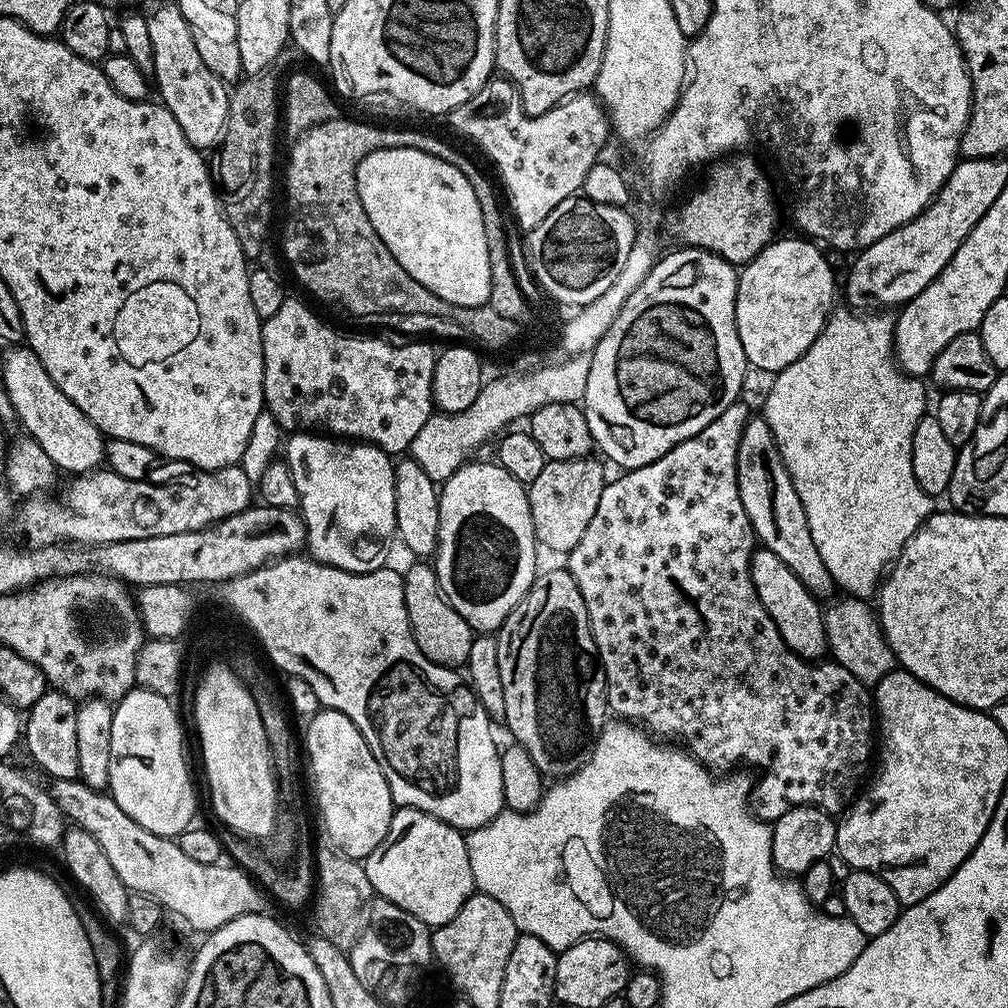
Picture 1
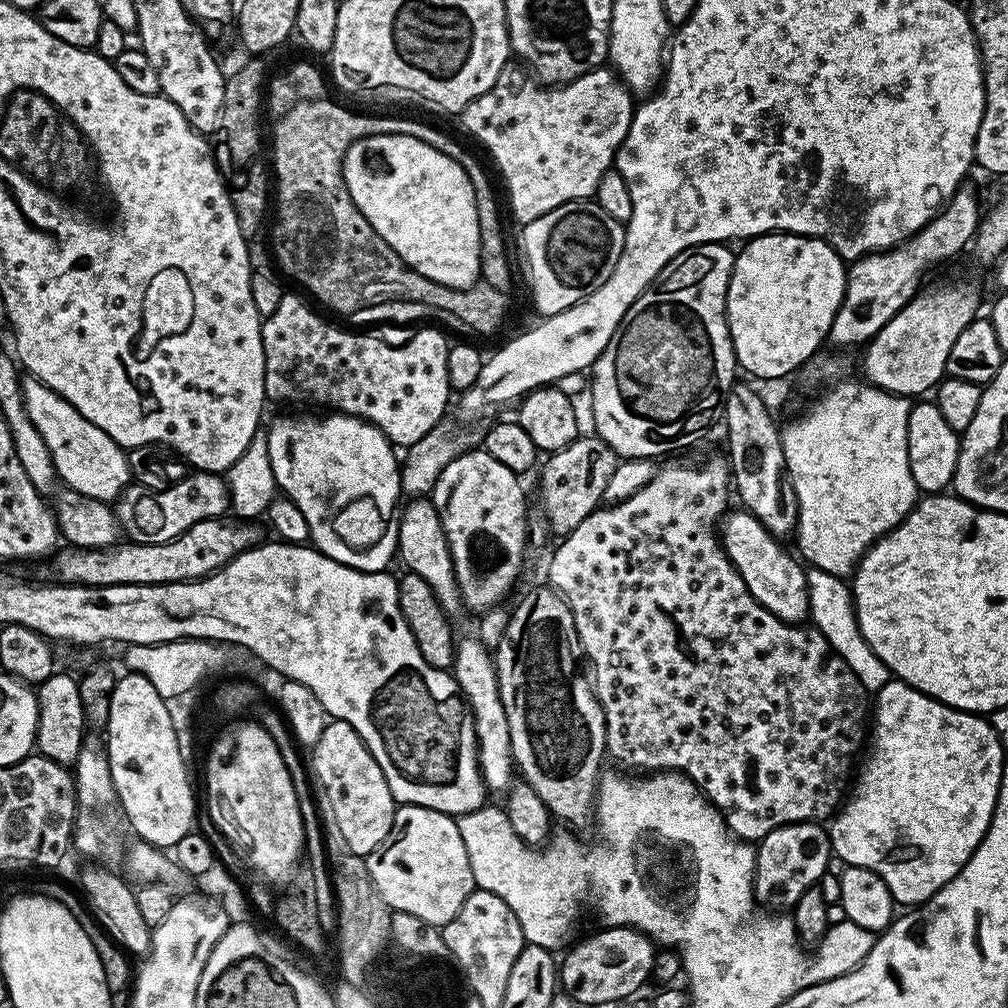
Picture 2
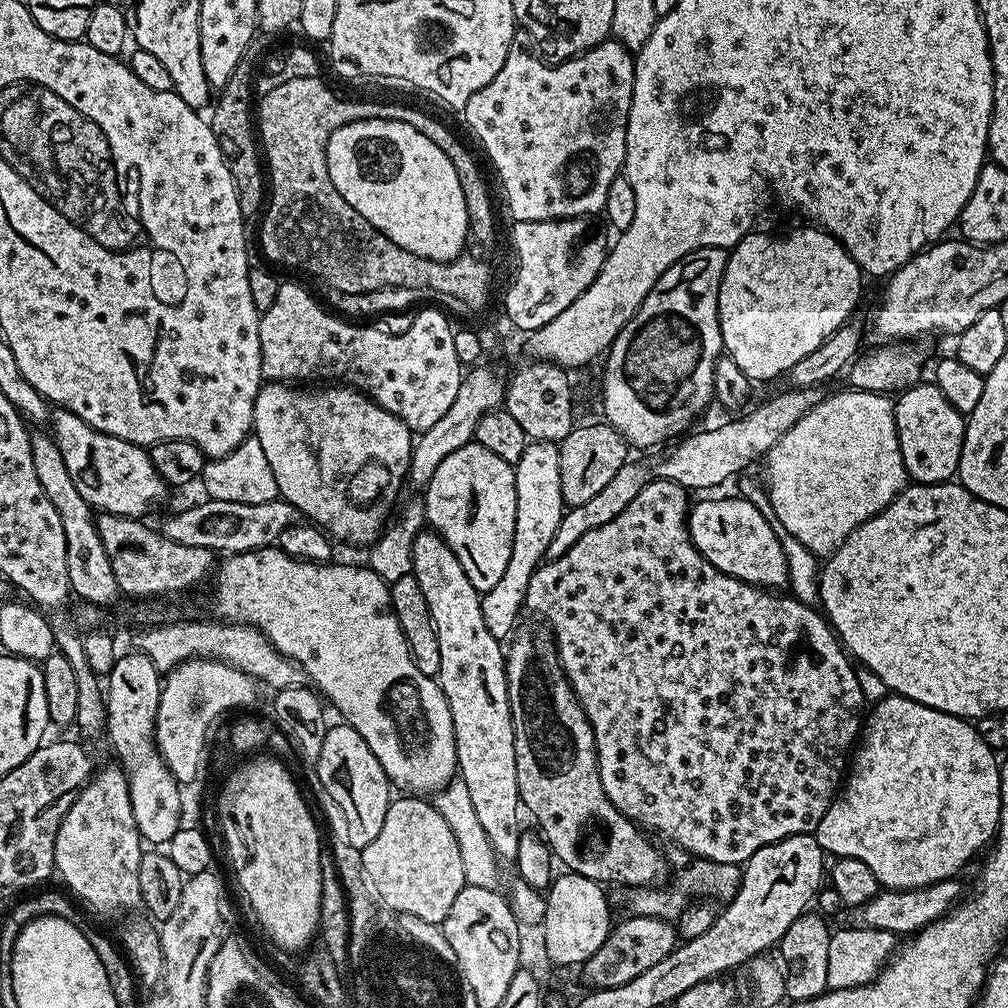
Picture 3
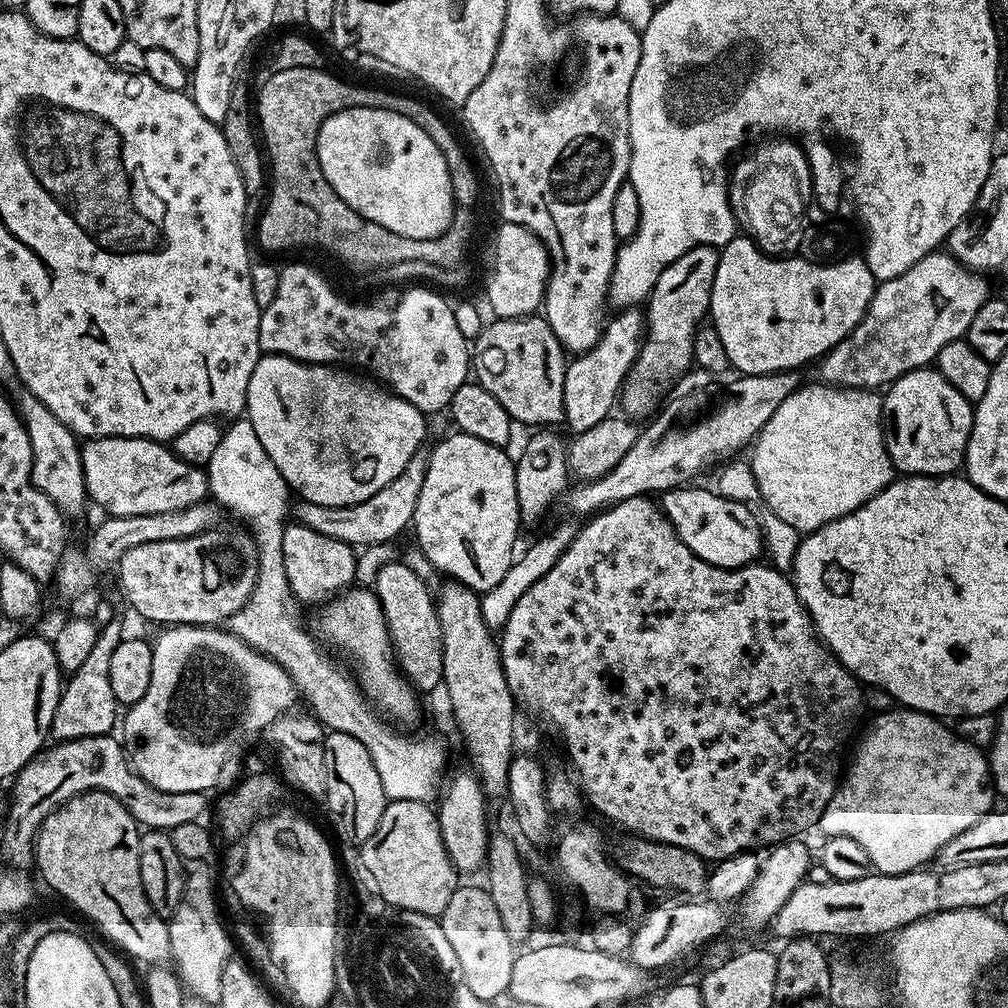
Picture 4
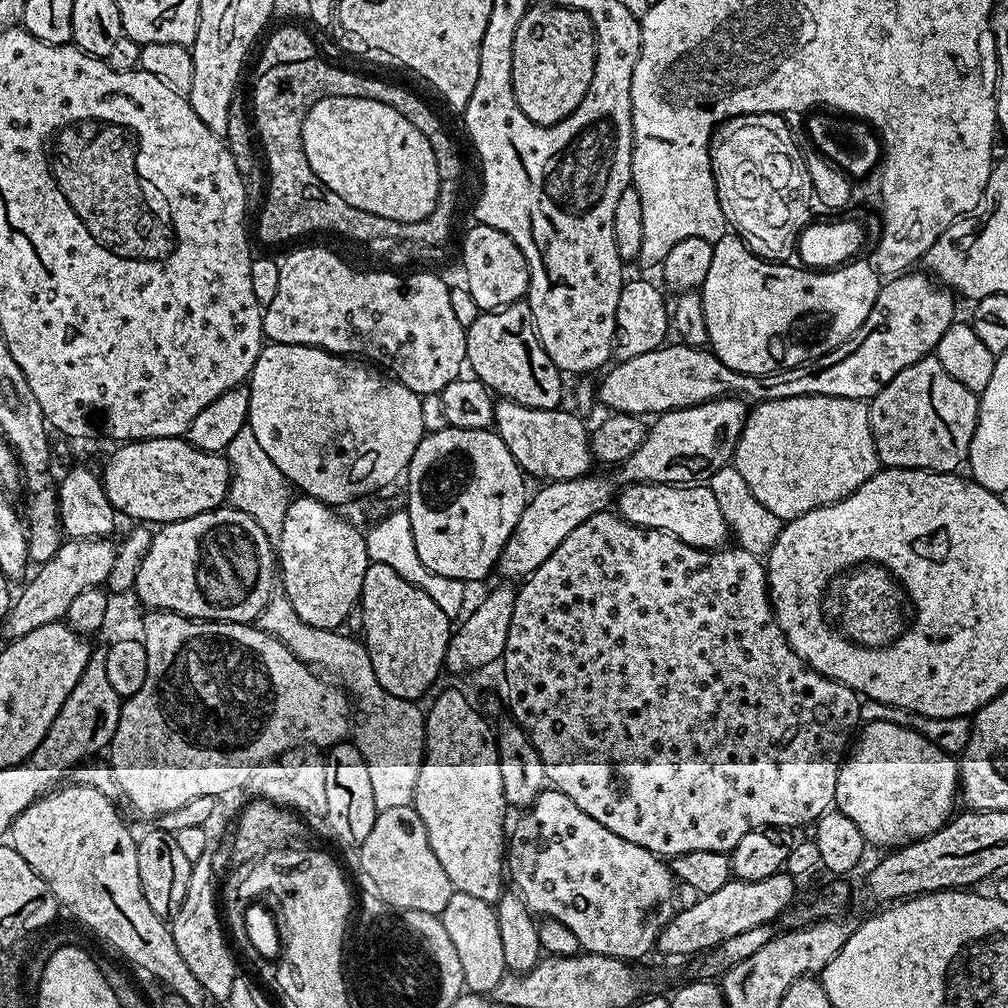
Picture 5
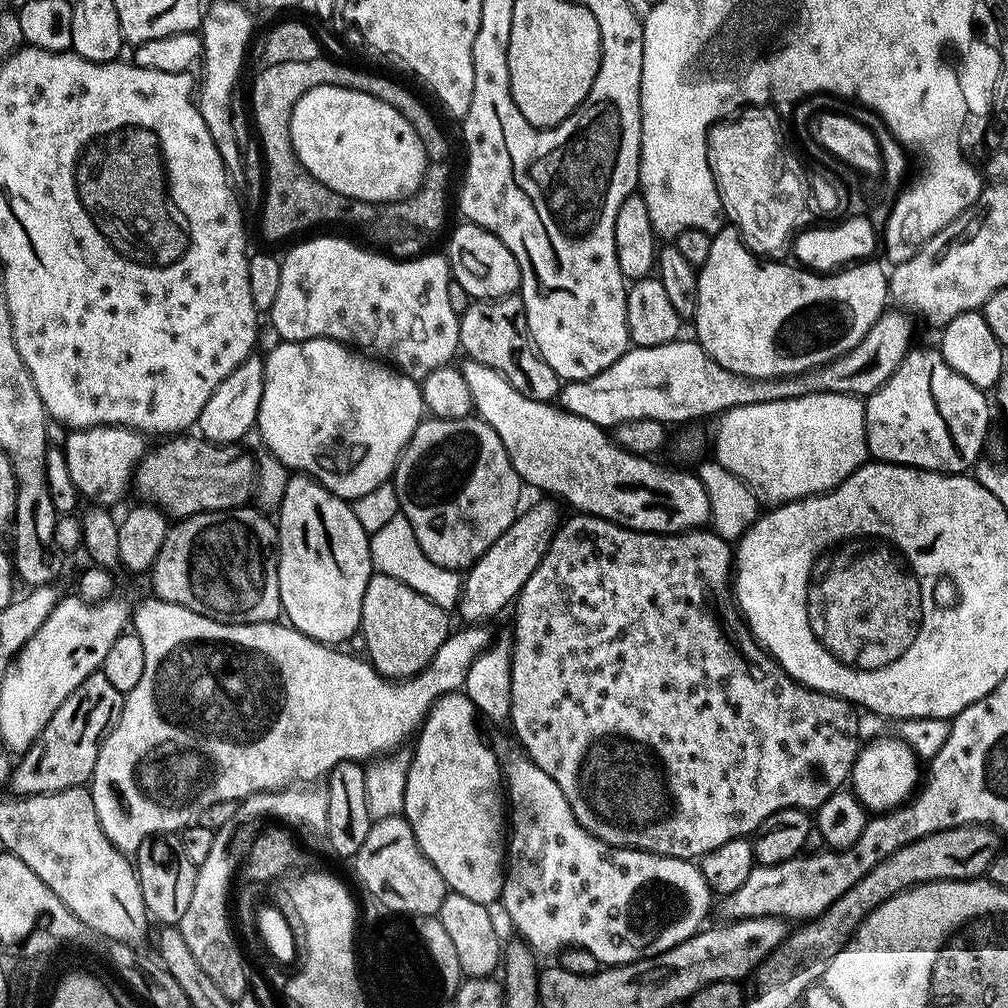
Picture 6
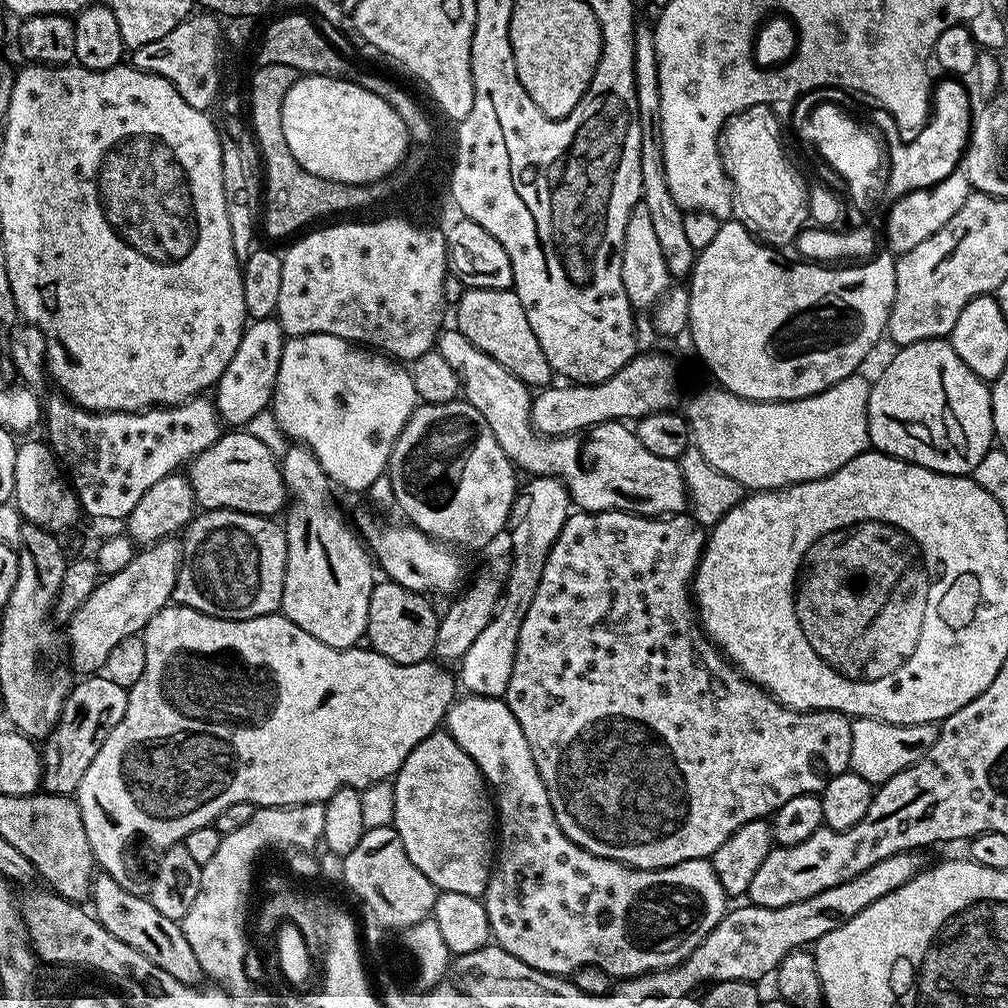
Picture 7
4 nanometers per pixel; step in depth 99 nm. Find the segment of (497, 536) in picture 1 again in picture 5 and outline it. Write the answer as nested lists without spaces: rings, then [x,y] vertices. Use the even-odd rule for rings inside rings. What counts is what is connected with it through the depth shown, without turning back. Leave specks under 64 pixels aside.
[[[440,426],[437,432],[429,431],[418,442],[418,446],[408,463],[407,480],[408,504],[406,504],[406,511],[409,514],[410,525],[413,526],[414,543],[417,546],[418,556],[421,559],[422,565],[434,574],[444,575],[446,578],[458,579],[463,582],[486,579],[499,565],[502,550],[506,546],[514,526],[518,526],[518,518],[522,518],[522,510],[525,504],[527,504],[530,495],[529,489],[524,489],[525,473],[517,466],[514,454],[510,454],[510,450],[506,450],[506,442],[502,442],[502,438],[492,428],[462,430],[461,428]]]

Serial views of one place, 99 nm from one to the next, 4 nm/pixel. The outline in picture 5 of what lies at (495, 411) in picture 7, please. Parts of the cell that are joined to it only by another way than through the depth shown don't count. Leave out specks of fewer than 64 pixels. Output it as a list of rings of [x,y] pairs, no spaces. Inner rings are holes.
[[[506,399],[497,403],[494,430],[506,442],[506,450],[514,454],[517,466],[529,477],[541,476],[541,481],[551,482],[589,475],[588,467],[594,464],[589,429],[584,429],[575,411],[567,412],[566,408],[538,410]],[[703,483],[630,484],[620,489],[614,504],[617,509],[620,507],[618,515],[627,524],[668,532],[695,548],[719,549],[730,536],[726,518],[718,510],[718,501]]]

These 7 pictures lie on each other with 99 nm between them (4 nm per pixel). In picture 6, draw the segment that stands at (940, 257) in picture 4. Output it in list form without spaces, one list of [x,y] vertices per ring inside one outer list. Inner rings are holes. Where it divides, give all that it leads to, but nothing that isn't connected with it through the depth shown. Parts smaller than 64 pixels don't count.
[[[886,310],[878,318],[878,322],[874,322],[874,326],[870,326],[870,330],[866,334],[866,338],[862,338],[862,342],[858,342],[858,346],[854,346],[854,350],[850,350],[845,356],[839,356],[836,360],[832,360],[829,364],[823,364],[821,368],[810,368],[807,372],[799,373],[795,376],[771,376],[770,378],[750,378],[749,376],[743,376],[742,374],[734,374],[730,370],[726,370],[726,366],[718,366],[718,362],[714,362],[714,358],[710,358],[710,354],[706,354],[706,350],[702,350],[702,346],[697,344],[695,339],[677,338],[670,342],[666,342],[665,345],[658,346],[646,346],[645,348],[629,347],[626,354],[622,354],[622,358],[618,358],[618,362],[614,362],[614,366],[610,366],[606,370],[602,370],[602,374],[594,374],[594,378],[586,378],[585,380],[569,380],[561,387],[558,397],[559,407],[564,411],[574,414],[578,418],[586,418],[586,422],[594,422],[599,428],[605,430],[611,430],[616,425],[622,422],[630,422],[630,418],[654,418],[658,422],[662,422],[666,426],[673,426],[672,424],[684,424],[689,422],[700,422],[703,416],[712,416],[711,418],[719,417],[721,412],[728,412],[732,408],[738,406],[754,406],[755,404],[761,404],[762,402],[782,402],[783,400],[789,400],[790,398],[802,398],[803,396],[809,396],[815,392],[833,392],[834,394],[850,394],[851,396],[859,396],[861,398],[867,398],[872,393],[877,392],[880,387],[890,378],[890,374],[894,374],[894,370],[898,370],[898,366],[905,358],[908,357],[910,349],[913,347],[914,341],[912,341],[912,324],[910,321],[909,313],[903,310]]]

